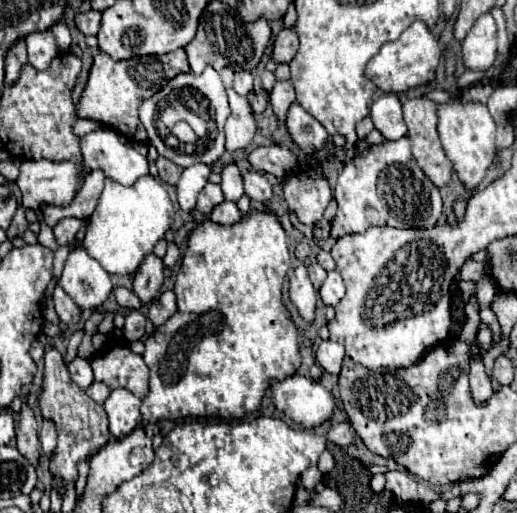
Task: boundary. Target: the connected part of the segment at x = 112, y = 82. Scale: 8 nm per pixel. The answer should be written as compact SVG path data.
M182 48L168 52L164 56L134 56L130 60L114 62L108 54L100 52L94 56L94 64L88 76L86 90L82 92L80 104L78 104L78 116L96 120L118 134L126 136L128 140L136 138L136 130L140 126L138 120L138 106L142 100L156 94L168 80L172 80L176 74L190 72L186 52Z

